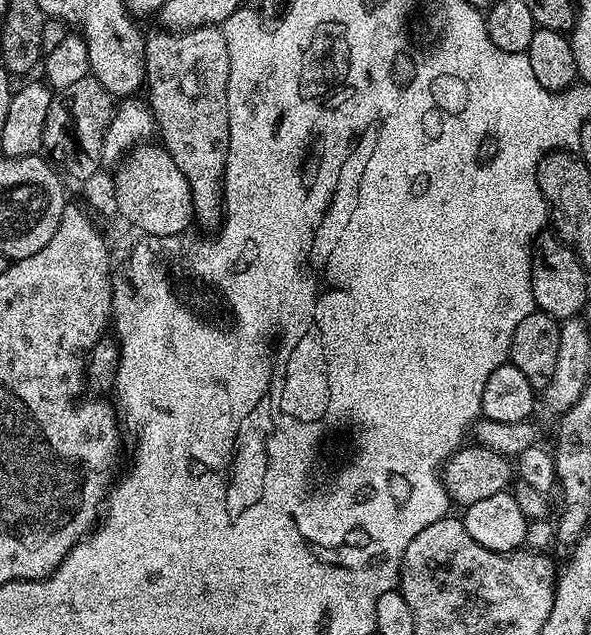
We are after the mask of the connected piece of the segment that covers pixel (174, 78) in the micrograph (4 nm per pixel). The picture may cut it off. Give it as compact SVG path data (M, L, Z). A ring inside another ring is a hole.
M218 26L192 31L158 30L146 36L145 95L155 117L158 138L163 138L161 145L189 181L194 222L215 229L223 222L223 174L229 145L227 42Z

